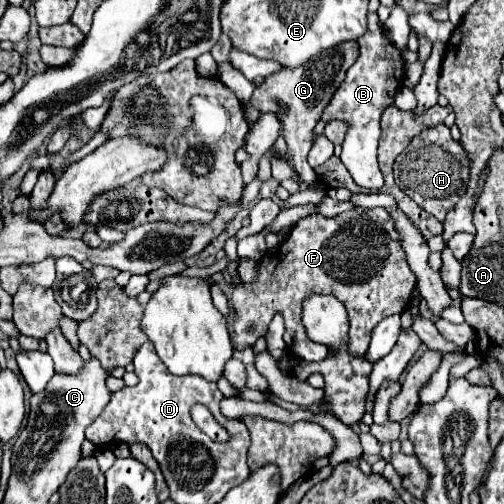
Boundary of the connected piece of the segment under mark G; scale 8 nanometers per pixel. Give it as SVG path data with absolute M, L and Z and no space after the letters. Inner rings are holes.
M357 41L339 43L337 47L331 47L331 49L323 51L323 53L319 53L315 59L311 59L309 63L305 63L305 65L301 65L297 69L285 67L283 71L275 73L275 75L269 75L265 79L265 83L259 85L257 91L251 95L249 103L257 111L273 111L273 113L277 113L279 121L287 127L287 131L283 131L285 141L287 141L287 155L285 157L293 159L295 171L301 175L301 179L305 183L319 181L317 175L315 175L315 171L307 163L307 153L309 153L309 149L313 145L311 143L313 127L319 121L323 107L329 103L329 99L337 91L339 83L343 81L347 69L357 61L357 57L359 57L359 45L357 45ZM279 103L285 103L289 107L287 115L279 115L279 107L277 107Z

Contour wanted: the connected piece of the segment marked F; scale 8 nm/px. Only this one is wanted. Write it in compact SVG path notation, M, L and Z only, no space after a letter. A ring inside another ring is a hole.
M383 207L353 209L351 217L323 217L319 213L299 219L291 231L291 237L279 247L267 251L261 259L257 283L245 283L233 291L235 309L235 343L237 349L255 345L257 337L267 333L267 325L273 313L283 313L285 317L285 343L293 355L305 361L321 361L328 355L328 348L307 339L307 331L301 323L301 303L311 295L331 293L341 299L349 313L351 325L351 351L363 355L371 341L373 327L395 313L403 313L409 305L409 293L415 285L415 275L407 267L407 257L403 255L403 245L399 243L399 233L391 215Z

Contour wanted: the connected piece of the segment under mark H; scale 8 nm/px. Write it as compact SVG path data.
M437 125L433 129L425 129L415 139L411 139L411 145L407 145L407 149L395 159L393 175L401 191L405 191L427 213L443 221L447 211L451 211L467 193L469 163L471 161L467 159L461 141L455 141L451 137L449 127Z

